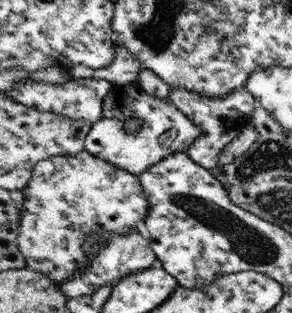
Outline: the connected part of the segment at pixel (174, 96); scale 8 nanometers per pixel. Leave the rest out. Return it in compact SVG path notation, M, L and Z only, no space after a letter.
M170 87L169 100L177 105L179 109L201 130L201 137L188 147L186 152L202 168L211 169L219 164L220 154L225 148L245 130L250 123L250 115L258 106L257 99L244 87L237 88L232 94L221 96L221 98L210 99L190 92L189 89Z

